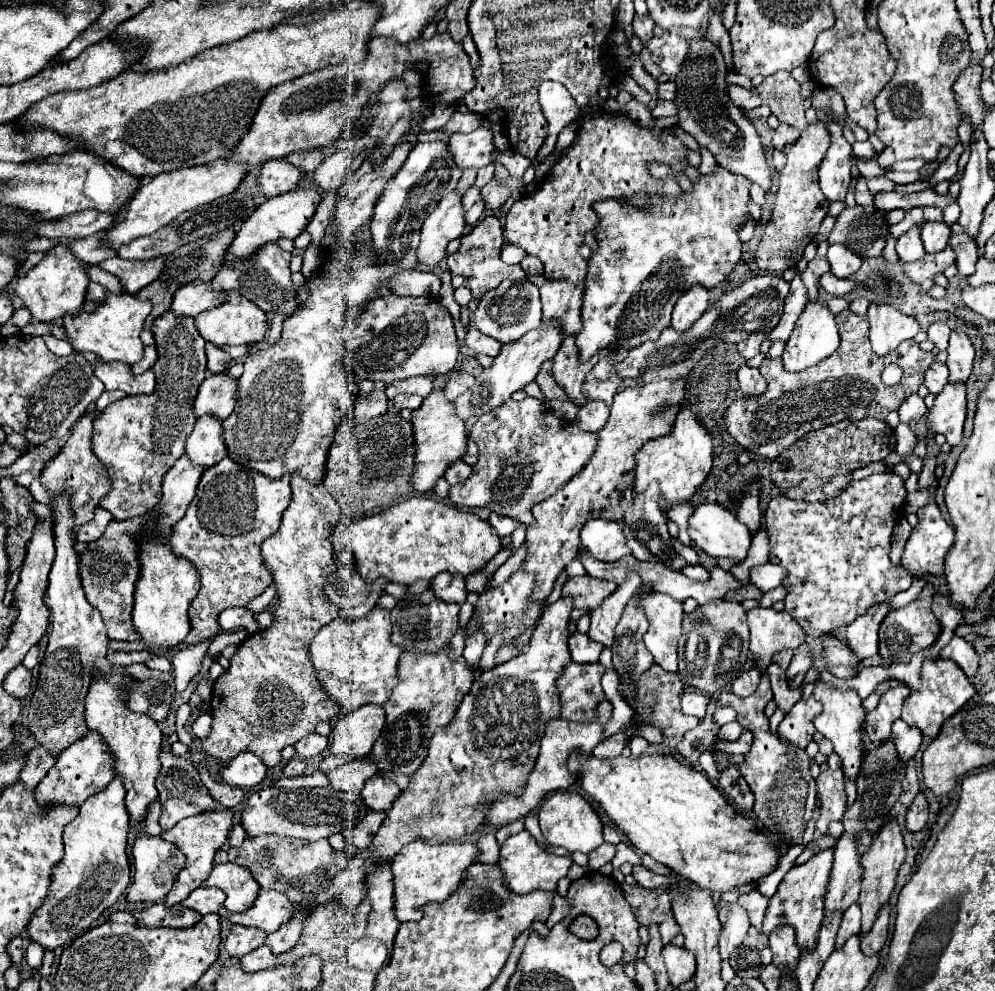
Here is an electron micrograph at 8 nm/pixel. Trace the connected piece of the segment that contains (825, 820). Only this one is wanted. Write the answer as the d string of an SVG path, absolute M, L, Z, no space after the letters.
M823 769L817 783L817 795L819 795L819 819L817 819L817 833L825 833L827 825L831 821L839 821L847 807L847 795L845 795L845 783L843 783L843 771L841 769Z

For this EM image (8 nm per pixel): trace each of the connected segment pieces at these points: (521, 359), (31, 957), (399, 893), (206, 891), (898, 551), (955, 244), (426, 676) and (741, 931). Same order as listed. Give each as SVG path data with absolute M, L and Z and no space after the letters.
M547 323L547 325L537 327L535 331L529 331L527 335L523 335L523 339L503 345L501 353L495 357L493 365L477 377L477 383L467 393L463 393L455 399L457 415L461 419L469 419L471 415L487 413L493 407L497 407L499 403L503 403L505 399L509 399L511 393L523 389L531 381L535 381L535 375L539 373L539 365L547 359L553 359L555 351L563 343L563 337L565 335L559 331L559 327L555 327L555 323Z
M29 943L25 959L27 959L29 967L39 967L41 959L43 959L43 947L39 947L39 943Z
M415 839L407 843L393 857L393 883L395 883L395 915L399 921L419 921L423 915L423 905L431 901L443 901L451 891L459 887L467 867L479 857L479 847L475 843L449 841L441 845L431 845L427 839Z
M199 887L199 889L191 891L191 895L187 899L183 899L183 905L199 911L201 915L207 915L207 913L219 911L219 907L223 907L223 901L225 901L223 891L219 891L215 887Z
M902 519L894 527L889 557L895 565L901 565L901 555L903 554L905 543L911 535L911 531L912 527L906 519Z
M959 233L959 235L951 235L949 237L949 245L951 249L957 253L957 261L955 265L959 267L959 273L965 277L965 275L971 275L975 271L975 263L977 263L977 247L975 247L975 241L969 239L967 235Z
M449 643L435 653L403 651L397 675L399 683L393 689L393 695L383 703L387 721L371 751L379 767L411 777L427 757L433 731L449 725L455 717L455 711L463 695L471 689L475 675L463 657L451 661L449 651Z
M737 903L731 905L729 911L729 919L721 929L721 937L719 937L719 947L721 947L721 959L727 961L729 955L741 945L747 929L749 929L749 917L747 911L743 907L739 907Z

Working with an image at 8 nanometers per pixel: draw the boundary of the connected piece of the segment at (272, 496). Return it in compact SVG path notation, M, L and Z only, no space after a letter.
M225 457L215 467L207 469L197 487L197 495L191 501L185 517L175 523L171 533L171 547L177 555L195 563L201 575L201 589L191 603L191 631L185 643L201 643L221 631L217 617L223 609L241 605L245 607L251 599L261 595L271 585L271 571L267 571L261 555L261 543L279 529L283 511L291 503L291 475L283 475L283 479L267 479L267 475L259 475L257 471L247 471L243 465Z

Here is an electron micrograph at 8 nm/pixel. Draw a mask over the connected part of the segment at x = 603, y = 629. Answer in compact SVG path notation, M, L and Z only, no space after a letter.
M629 575L627 581L623 585L619 585L617 591L613 595L609 595L603 601L603 605L591 613L591 629L587 633L589 639L595 639L603 647L611 647L613 645L615 625L621 619L623 609L627 607L627 603L631 601L631 597L635 595L635 591L639 587L641 587L639 575Z

